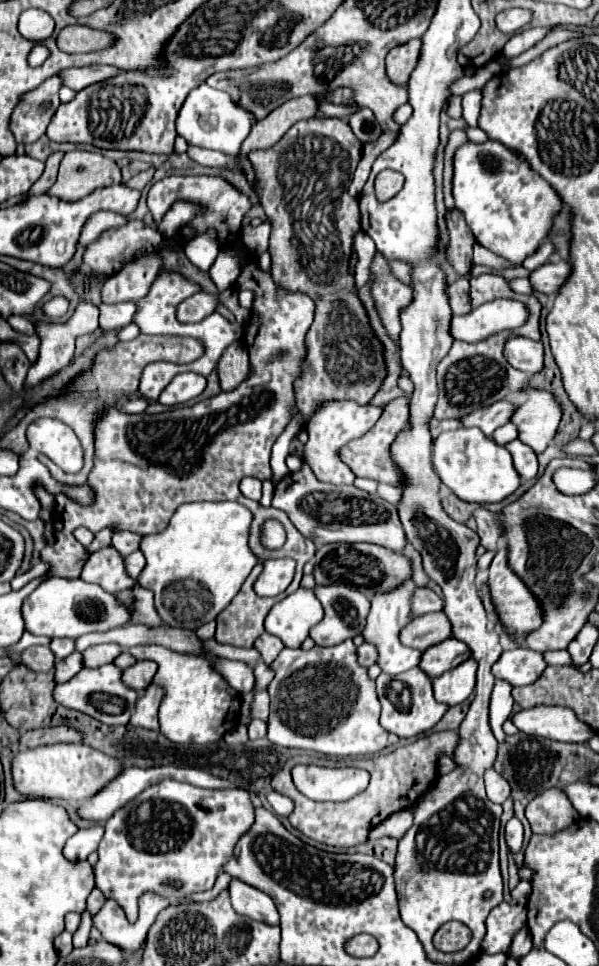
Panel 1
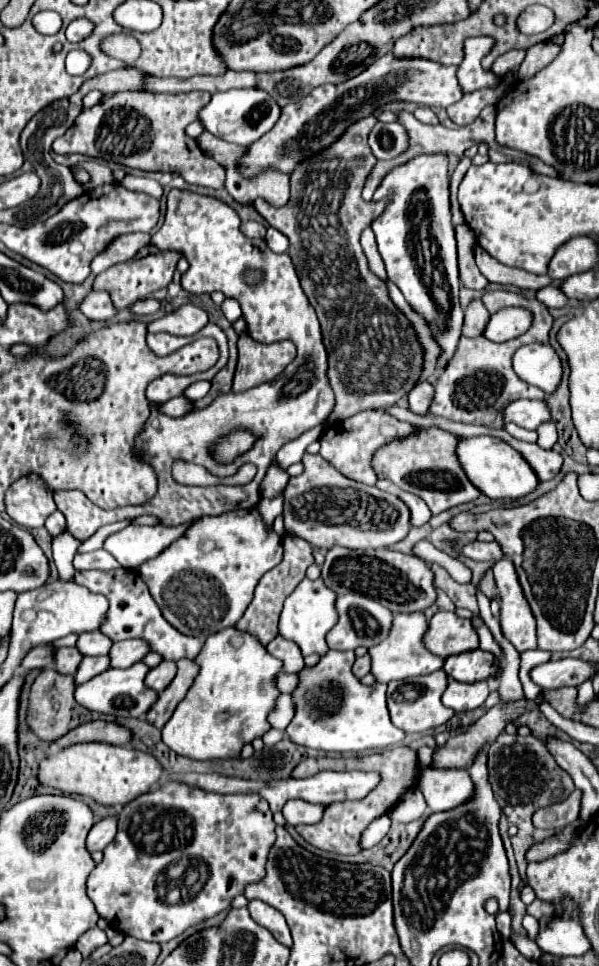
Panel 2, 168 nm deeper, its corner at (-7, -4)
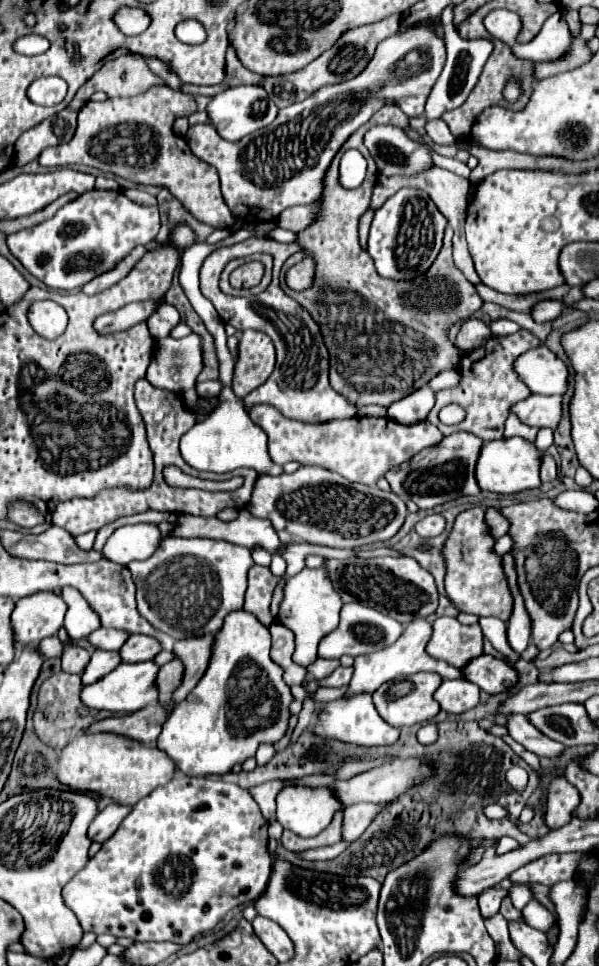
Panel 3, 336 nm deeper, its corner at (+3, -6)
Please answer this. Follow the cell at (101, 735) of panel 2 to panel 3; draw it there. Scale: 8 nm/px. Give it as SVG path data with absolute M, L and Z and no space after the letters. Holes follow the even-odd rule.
M151 704L143 710L137 710L127 716L115 716L99 720L91 726L87 726L83 732L117 732L119 736L127 736L131 740L139 740L141 744L151 744L157 740L161 732L161 724L165 722L171 708L165 708L163 704Z

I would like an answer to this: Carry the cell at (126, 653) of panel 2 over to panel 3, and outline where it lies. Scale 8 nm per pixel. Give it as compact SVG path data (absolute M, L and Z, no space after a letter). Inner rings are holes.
M131 634L127 638L127 644L119 650L121 662L145 662L151 660L161 650L161 644L157 638L143 636L143 634Z

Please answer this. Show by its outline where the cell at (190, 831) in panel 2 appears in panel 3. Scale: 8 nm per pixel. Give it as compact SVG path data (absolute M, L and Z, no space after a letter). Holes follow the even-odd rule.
M175 772L173 780L169 780L163 788L155 788L149 796L139 800L123 824L119 824L117 832L101 844L101 850L85 864L83 870L79 870L77 876L71 878L71 882L63 888L63 898L65 904L75 912L79 918L81 926L85 932L95 932L95 934L113 934L115 938L131 938L135 942L175 942L175 944L189 944L195 936L211 930L219 918L223 918L229 910L241 904L249 904L255 900L267 886L271 872L271 858L267 852L267 820L261 816L261 810L253 796L239 788L237 784L221 782L221 780L211 780L211 778L193 778L193 776L183 776L183 772Z

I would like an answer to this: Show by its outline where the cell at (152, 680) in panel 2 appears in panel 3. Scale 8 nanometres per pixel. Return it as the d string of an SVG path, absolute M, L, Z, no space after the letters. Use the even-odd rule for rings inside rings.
M171 660L159 668L155 684L159 688L161 698L169 698L169 694L181 684L181 676L183 676L183 664L179 660Z

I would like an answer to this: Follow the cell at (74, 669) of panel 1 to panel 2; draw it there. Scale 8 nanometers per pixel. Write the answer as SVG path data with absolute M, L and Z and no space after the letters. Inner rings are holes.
M87 656L75 674L75 682L83 684L83 682L91 680L93 676L105 672L107 668L109 668L109 656Z

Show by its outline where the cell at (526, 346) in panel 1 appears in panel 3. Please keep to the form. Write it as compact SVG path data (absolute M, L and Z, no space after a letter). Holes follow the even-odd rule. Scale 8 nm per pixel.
M545 344L519 356L515 360L515 372L531 394L553 396L567 390L567 366Z

